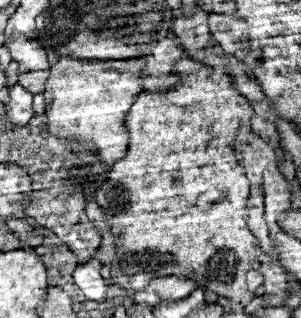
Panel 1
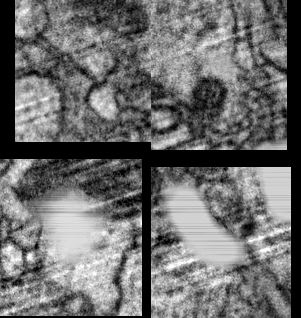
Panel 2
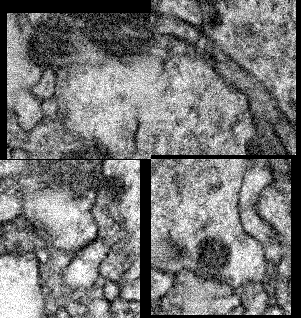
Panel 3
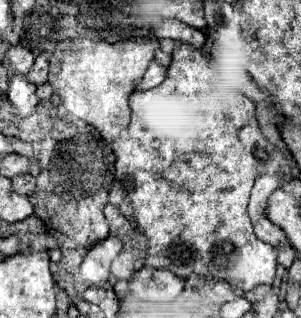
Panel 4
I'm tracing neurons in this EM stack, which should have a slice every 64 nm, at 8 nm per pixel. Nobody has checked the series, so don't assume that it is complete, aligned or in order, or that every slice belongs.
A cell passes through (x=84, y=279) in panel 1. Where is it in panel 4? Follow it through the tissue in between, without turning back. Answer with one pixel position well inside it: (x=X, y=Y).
(x=96, y=266)

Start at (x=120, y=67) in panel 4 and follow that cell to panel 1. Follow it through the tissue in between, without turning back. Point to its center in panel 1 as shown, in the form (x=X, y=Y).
(x=86, y=102)

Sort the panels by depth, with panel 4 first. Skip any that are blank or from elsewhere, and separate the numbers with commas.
4, 3, 2, 1

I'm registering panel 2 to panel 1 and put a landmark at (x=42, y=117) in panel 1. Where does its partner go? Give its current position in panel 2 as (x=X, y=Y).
(x=33, y=274)

